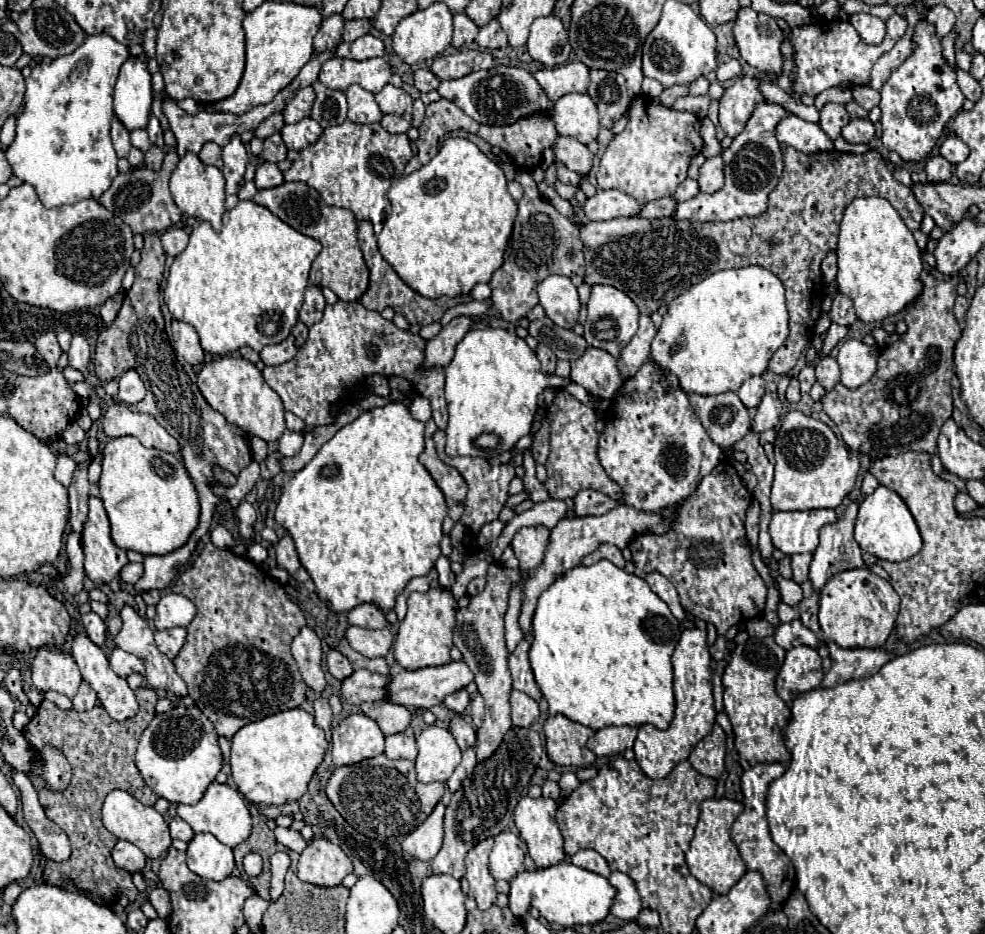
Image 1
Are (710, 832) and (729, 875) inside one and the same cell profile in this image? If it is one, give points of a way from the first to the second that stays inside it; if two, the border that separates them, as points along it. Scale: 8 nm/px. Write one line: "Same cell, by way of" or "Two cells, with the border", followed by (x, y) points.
Same cell, by way of (716, 853)

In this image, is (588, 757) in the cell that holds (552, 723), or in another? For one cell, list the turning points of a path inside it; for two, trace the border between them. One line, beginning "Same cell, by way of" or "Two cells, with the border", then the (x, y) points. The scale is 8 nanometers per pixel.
Same cell, by way of (566, 729), (582, 762)

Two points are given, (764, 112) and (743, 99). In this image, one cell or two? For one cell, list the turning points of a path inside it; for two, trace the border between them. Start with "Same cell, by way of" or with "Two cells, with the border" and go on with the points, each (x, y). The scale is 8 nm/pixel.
Two cells, with the border (732, 138), (735, 138), (743, 131), (757, 103), (765, 100)

